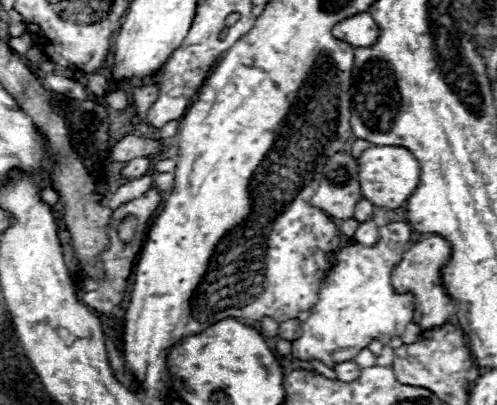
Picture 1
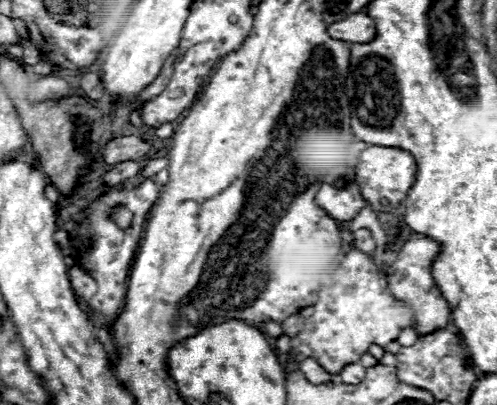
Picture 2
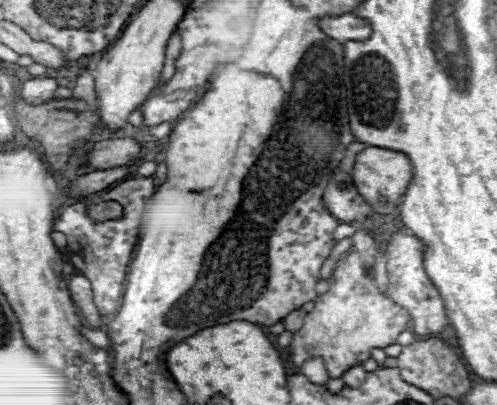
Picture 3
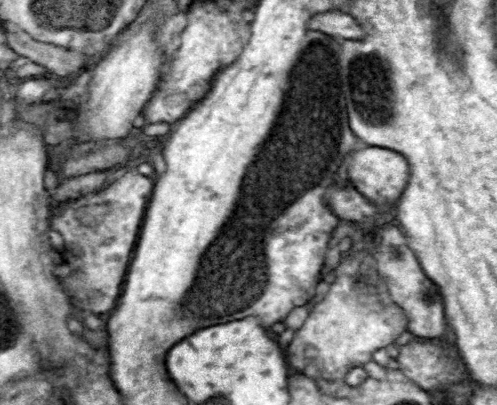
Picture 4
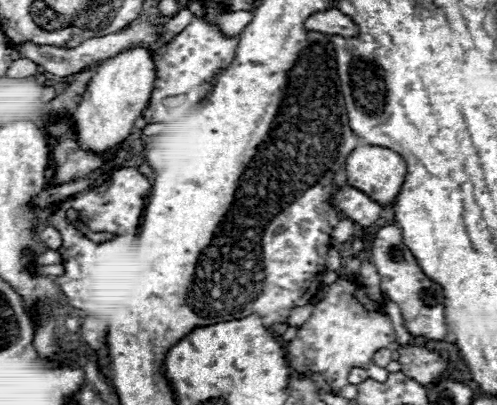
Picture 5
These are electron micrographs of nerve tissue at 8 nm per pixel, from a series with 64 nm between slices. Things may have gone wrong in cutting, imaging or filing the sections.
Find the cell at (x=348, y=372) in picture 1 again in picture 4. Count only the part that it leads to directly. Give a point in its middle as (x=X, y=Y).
(x=355, y=378)

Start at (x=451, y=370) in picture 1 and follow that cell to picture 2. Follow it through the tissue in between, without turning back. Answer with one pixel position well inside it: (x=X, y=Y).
(x=438, y=363)

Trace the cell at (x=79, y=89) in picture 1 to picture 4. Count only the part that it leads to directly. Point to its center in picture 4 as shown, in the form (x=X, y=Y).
(x=33, y=91)

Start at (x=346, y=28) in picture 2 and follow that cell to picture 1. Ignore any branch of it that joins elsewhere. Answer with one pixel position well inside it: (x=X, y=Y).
(x=362, y=31)

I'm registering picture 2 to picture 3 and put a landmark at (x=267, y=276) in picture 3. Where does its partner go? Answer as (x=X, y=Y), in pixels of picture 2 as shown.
(x=267, y=276)

